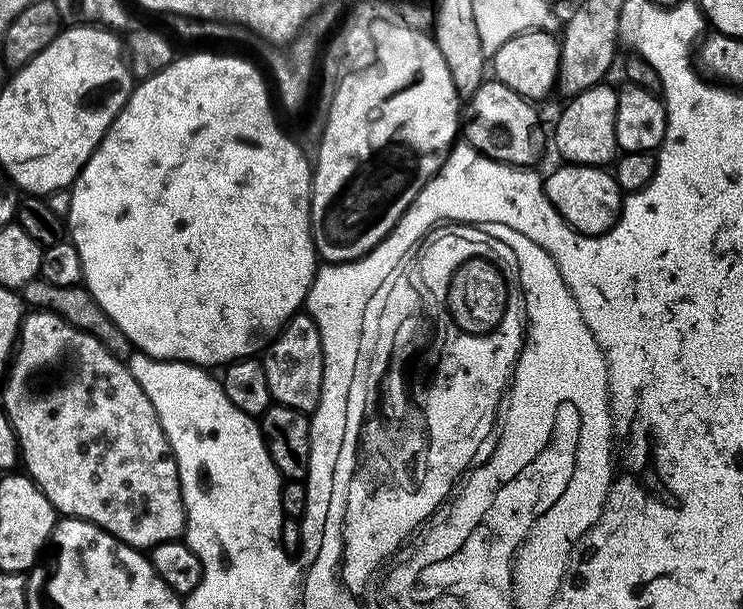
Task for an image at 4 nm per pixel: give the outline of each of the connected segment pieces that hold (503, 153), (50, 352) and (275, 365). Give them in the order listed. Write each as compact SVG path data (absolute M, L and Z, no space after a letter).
M495 78L485 79L473 96L467 97L462 112L462 136L466 143L483 156L513 166L532 166L544 148L540 116L533 105L510 86Z
M32 310L25 315L20 325L18 343L14 349L6 379L8 381L4 384L2 407L6 410L6 414L14 426L14 434L20 443L23 471L31 476L33 482L42 490L42 494L46 494L46 498L61 517L89 520L90 523L106 530L122 543L141 550L151 550L156 544L167 540L178 540L185 535L184 495L180 489L180 475L172 447L158 422L158 414L154 410L150 398L146 398L146 390L142 390L142 386L138 386L134 374L130 374L125 361L110 354L110 350L106 350L106 346L102 346L102 342L98 342L96 336L78 330L73 324L66 323L64 319L54 315L53 312Z
M301 310L288 319L288 323L276 333L276 339L264 349L262 363L275 403L305 414L316 411L324 385L324 351L318 326L307 311Z

